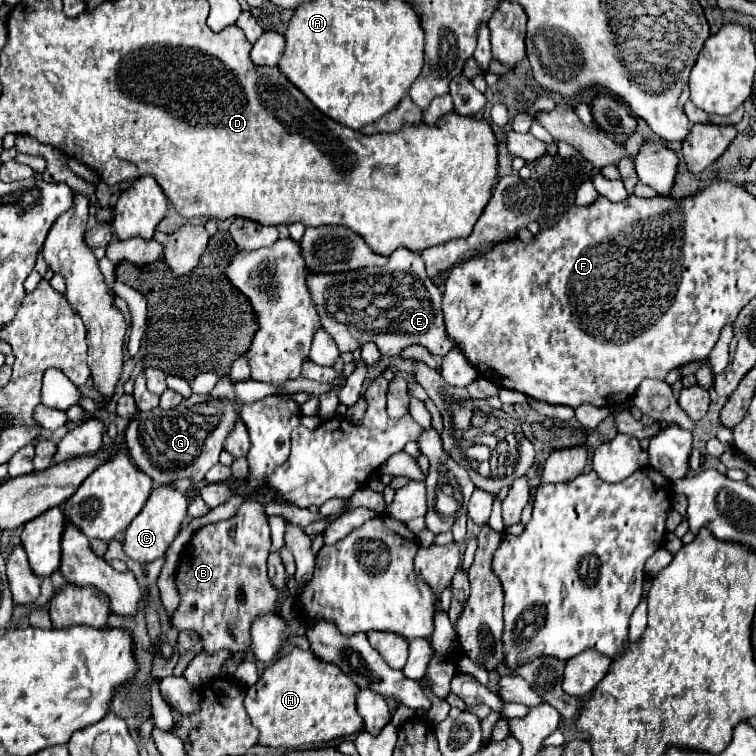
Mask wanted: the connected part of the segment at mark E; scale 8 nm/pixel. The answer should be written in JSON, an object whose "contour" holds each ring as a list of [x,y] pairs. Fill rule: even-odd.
{"contour":[[[398,249],[384,267],[366,267],[342,275],[308,275],[308,287],[314,295],[324,331],[328,331],[340,351],[356,351],[372,341],[388,357],[400,355],[410,345],[424,345],[432,355],[442,357],[450,351],[450,339],[442,317],[442,295],[426,275],[420,255]],[[386,297],[388,311],[364,311],[372,299]]]}

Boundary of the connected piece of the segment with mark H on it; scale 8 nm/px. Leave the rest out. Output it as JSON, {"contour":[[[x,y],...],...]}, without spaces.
{"contour":[[[296,649],[272,663],[260,679],[246,689],[244,707],[252,725],[260,731],[258,745],[300,747],[358,733],[362,729],[362,717],[356,711],[356,693],[358,685],[334,663],[316,661],[310,651]]]}

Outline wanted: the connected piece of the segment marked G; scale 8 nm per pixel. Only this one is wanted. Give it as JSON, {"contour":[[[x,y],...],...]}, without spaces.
{"contour":[[[222,377],[210,393],[194,395],[170,411],[158,407],[136,413],[126,429],[126,445],[132,461],[156,483],[172,483],[180,477],[200,483],[206,471],[218,463],[224,439],[230,433],[230,427],[234,427],[234,419],[238,419],[232,389],[234,383],[228,377]]]}

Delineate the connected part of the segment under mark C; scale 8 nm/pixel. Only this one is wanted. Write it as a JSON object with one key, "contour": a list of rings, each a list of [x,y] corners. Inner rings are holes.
{"contour":[[[172,485],[154,487],[144,509],[136,515],[136,519],[124,531],[126,555],[138,563],[148,563],[158,557],[164,557],[164,551],[176,539],[182,523],[186,521],[186,509],[188,509],[188,497],[184,493],[176,491]]]}

